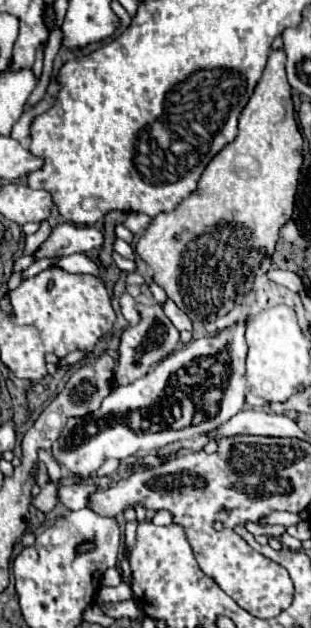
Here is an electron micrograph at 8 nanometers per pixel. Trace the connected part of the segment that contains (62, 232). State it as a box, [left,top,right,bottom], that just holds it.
[36,223,104,259]

